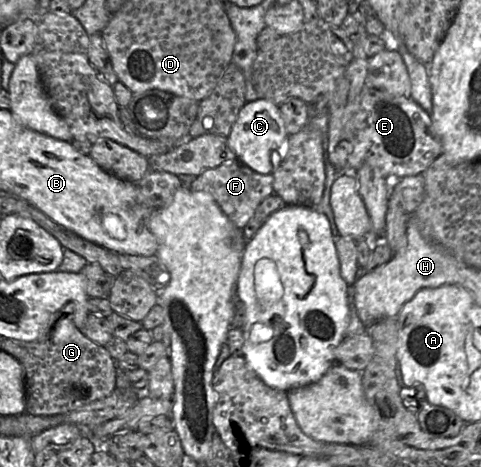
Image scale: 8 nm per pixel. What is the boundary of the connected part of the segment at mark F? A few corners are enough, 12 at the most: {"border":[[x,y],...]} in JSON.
{"border":[[234,159],[206,170],[189,188],[211,194],[243,230],[274,193],[273,173]]}

